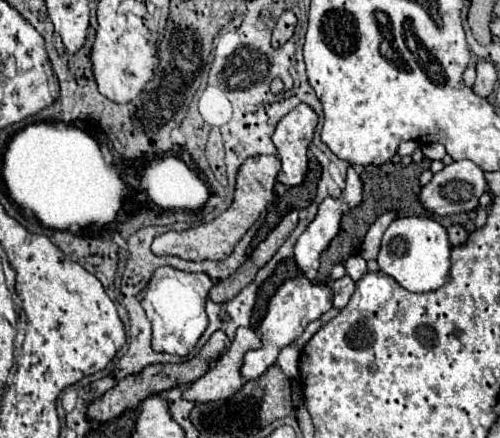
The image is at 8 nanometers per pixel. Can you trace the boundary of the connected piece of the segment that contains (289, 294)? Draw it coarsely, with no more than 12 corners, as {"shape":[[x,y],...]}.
{"shape":[[286,279],[260,323],[262,345],[244,355],[258,379],[310,321],[332,307],[332,289]]}

